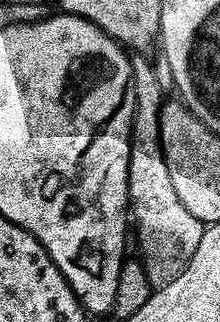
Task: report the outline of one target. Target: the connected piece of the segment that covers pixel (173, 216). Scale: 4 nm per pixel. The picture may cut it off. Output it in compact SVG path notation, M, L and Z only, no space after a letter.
M134 56L130 58L132 81L134 84L134 123L130 129L130 155L128 156L128 196L130 197L129 217L132 226L138 229L138 246L142 249L140 261L145 267L145 281L151 282L151 287L157 288L168 284L173 278L182 273L182 267L196 252L196 244L200 244L200 236L204 225L200 220L192 216L187 208L181 204L172 186L172 179L168 174L168 166L165 164L165 154L162 151L160 116L164 103L162 86L158 83L158 74L150 67L146 56Z

